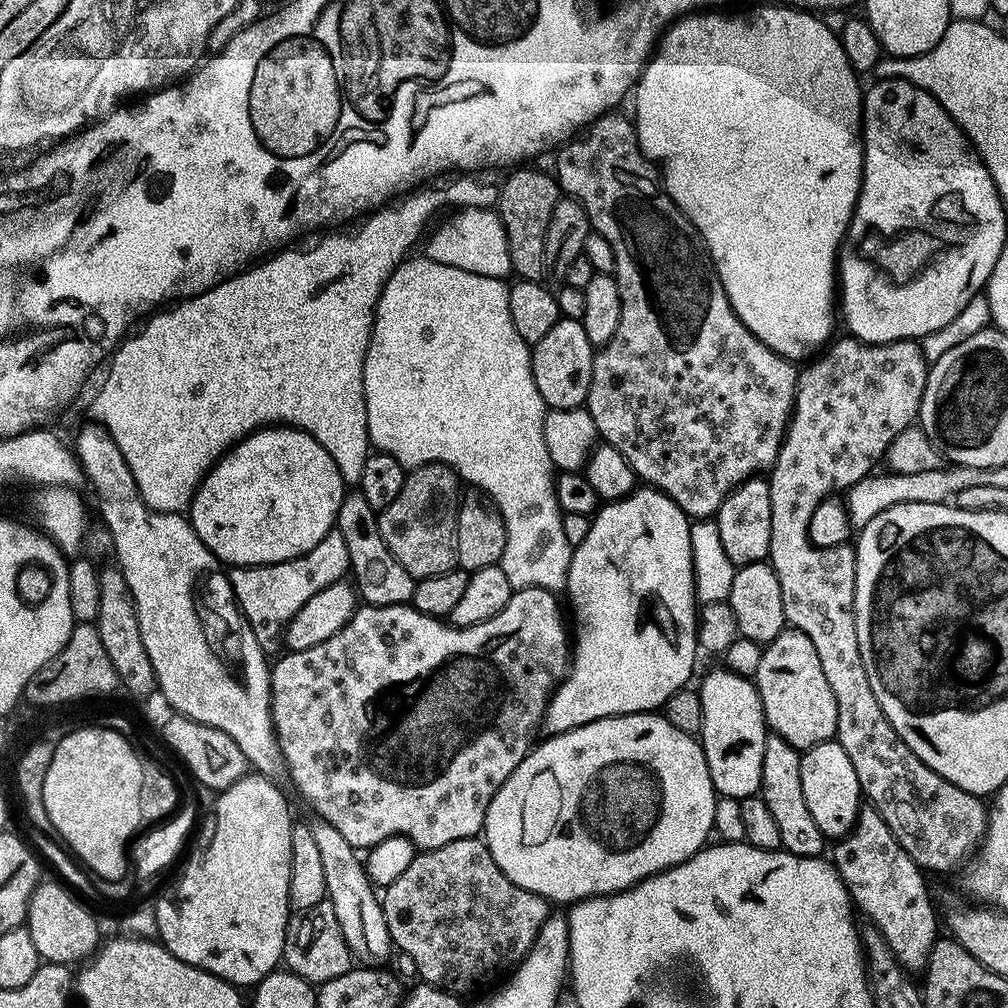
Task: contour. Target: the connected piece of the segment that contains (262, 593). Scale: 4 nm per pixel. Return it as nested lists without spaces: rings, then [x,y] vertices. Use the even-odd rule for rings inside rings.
[[[333,530],[326,534],[326,538],[322,538],[322,542],[318,542],[318,546],[314,546],[314,550],[298,558],[277,564],[236,566],[228,572],[228,580],[236,595],[236,605],[248,619],[248,625],[254,630],[258,642],[265,649],[272,650],[276,642],[278,644],[277,637],[284,632],[298,610],[320,590],[343,581],[349,572],[346,541],[340,532]],[[272,636],[276,636],[276,640]]]

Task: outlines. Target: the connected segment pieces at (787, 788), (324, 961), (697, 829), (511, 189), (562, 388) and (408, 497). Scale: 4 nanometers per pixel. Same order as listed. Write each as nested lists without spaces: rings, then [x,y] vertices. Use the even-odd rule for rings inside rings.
[[[770,734],[766,738],[766,750],[762,750],[762,782],[759,799],[764,799],[764,808],[776,827],[779,847],[792,856],[802,858],[820,858],[825,855],[826,837],[814,822],[806,806],[806,797],[802,794],[801,749],[790,746],[786,738]]]
[[[325,898],[318,902],[318,906],[310,906],[310,910],[297,912],[289,919],[284,935],[282,964],[287,971],[300,976],[313,986],[330,982],[330,978],[338,978],[352,969],[354,957],[342,934],[342,926],[338,926],[338,914],[334,914],[331,900]]]
[[[635,712],[629,716],[611,716],[590,722],[586,726],[578,726],[569,732],[557,732],[547,738],[549,740],[545,744],[537,743],[529,751],[523,762],[510,774],[510,778],[497,790],[484,819],[483,839],[494,862],[498,862],[502,874],[506,874],[510,882],[544,897],[549,902],[557,900],[560,904],[571,906],[582,900],[591,900],[594,896],[615,896],[617,892],[627,892],[646,878],[684,864],[709,843],[708,835],[711,837],[714,832],[712,819],[718,793],[712,786],[704,748],[696,736],[678,730],[678,726],[670,726],[663,714]]]
[[[520,166],[507,173],[508,180],[506,176],[500,190],[498,211],[510,246],[513,273],[521,280],[543,281],[549,271],[546,230],[550,223],[550,214],[562,197],[562,189],[549,173],[548,177],[546,173],[532,167],[536,166]]]
[[[561,318],[546,338],[532,349],[532,377],[538,394],[542,394],[545,405],[554,408],[578,408],[588,399],[592,381],[592,358],[594,345],[586,338],[586,330],[579,319]]]
[[[423,464],[420,468],[411,469],[402,482],[402,490],[390,506],[379,512],[382,542],[398,558],[402,570],[410,574],[413,580],[434,578],[434,574],[446,574],[457,567],[456,558],[456,517],[462,497],[462,481],[456,471],[448,464]]]

